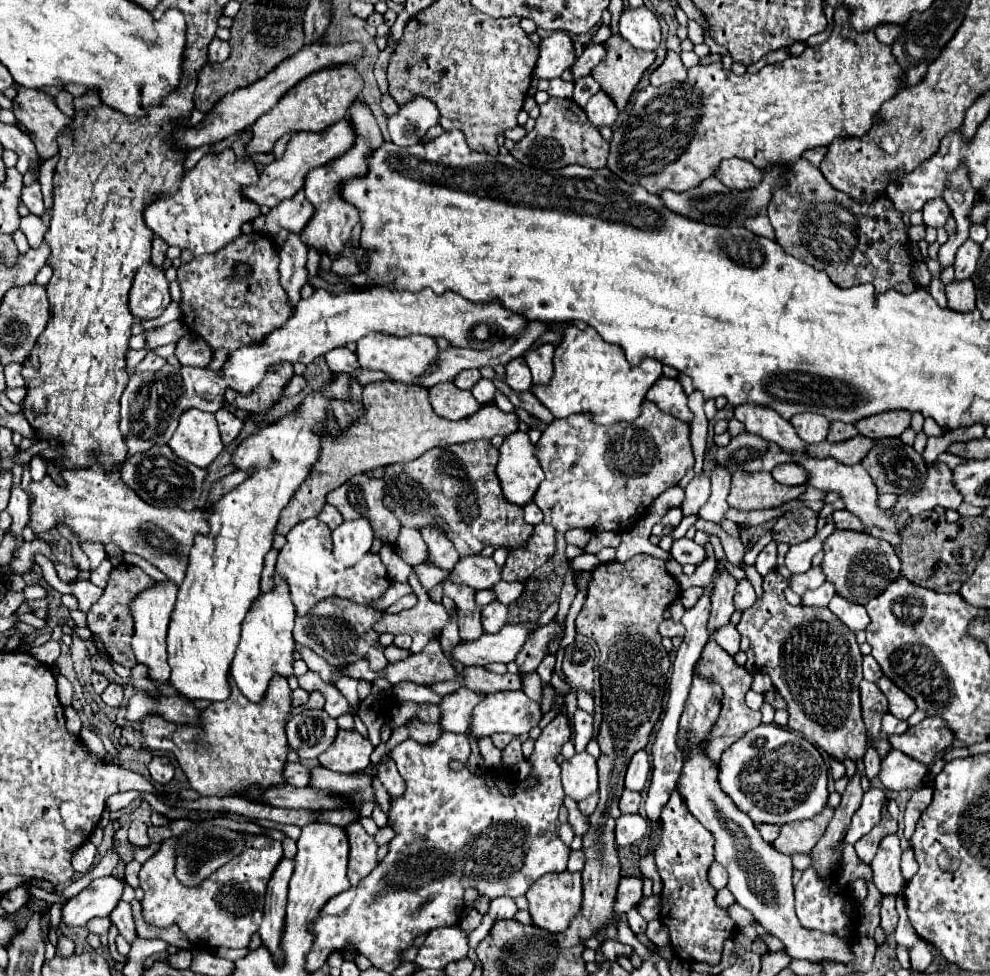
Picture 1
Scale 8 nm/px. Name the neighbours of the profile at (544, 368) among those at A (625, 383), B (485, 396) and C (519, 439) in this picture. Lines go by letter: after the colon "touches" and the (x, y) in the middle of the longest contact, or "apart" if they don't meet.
A: touches (552, 370)
B: apart
C: apart

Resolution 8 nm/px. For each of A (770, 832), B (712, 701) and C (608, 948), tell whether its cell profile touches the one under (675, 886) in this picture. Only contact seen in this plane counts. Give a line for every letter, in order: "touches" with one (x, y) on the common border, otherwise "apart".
A: apart
B: touches (698, 821)
C: apart

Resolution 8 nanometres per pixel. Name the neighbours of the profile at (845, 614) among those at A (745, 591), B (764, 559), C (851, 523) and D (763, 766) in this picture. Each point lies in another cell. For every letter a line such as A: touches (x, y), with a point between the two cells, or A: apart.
A: apart
B: apart
C: apart
D: apart

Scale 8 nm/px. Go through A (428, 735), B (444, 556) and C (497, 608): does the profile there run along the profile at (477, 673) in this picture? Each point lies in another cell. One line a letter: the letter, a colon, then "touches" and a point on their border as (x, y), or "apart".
A: apart
B: apart
C: apart

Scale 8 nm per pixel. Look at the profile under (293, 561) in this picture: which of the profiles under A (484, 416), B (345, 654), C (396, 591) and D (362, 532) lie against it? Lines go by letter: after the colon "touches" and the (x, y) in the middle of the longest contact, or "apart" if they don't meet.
A: touches (300, 521)
B: touches (338, 597)
C: touches (380, 594)
D: touches (358, 560)

